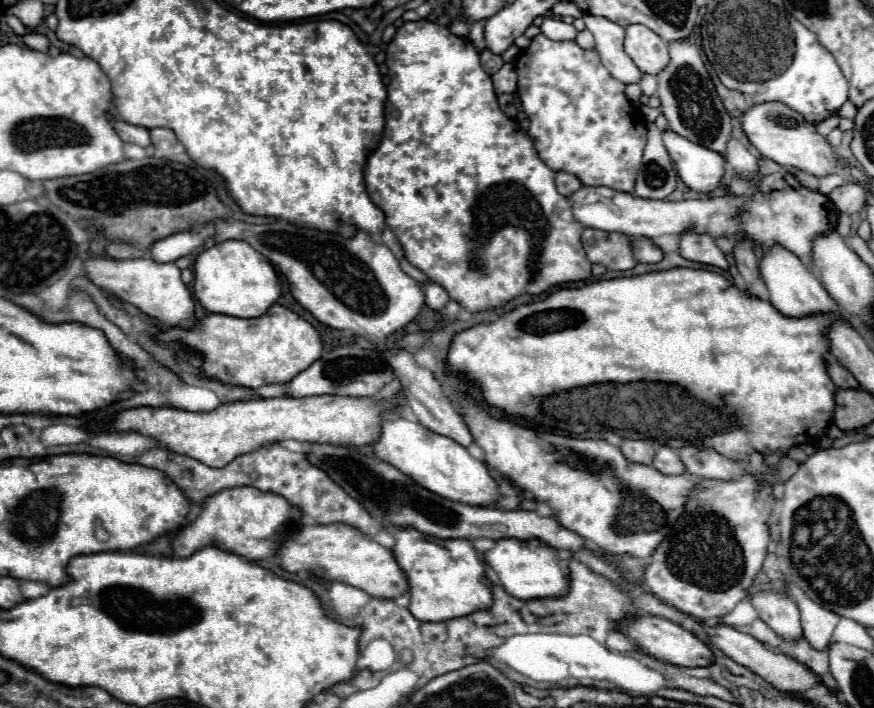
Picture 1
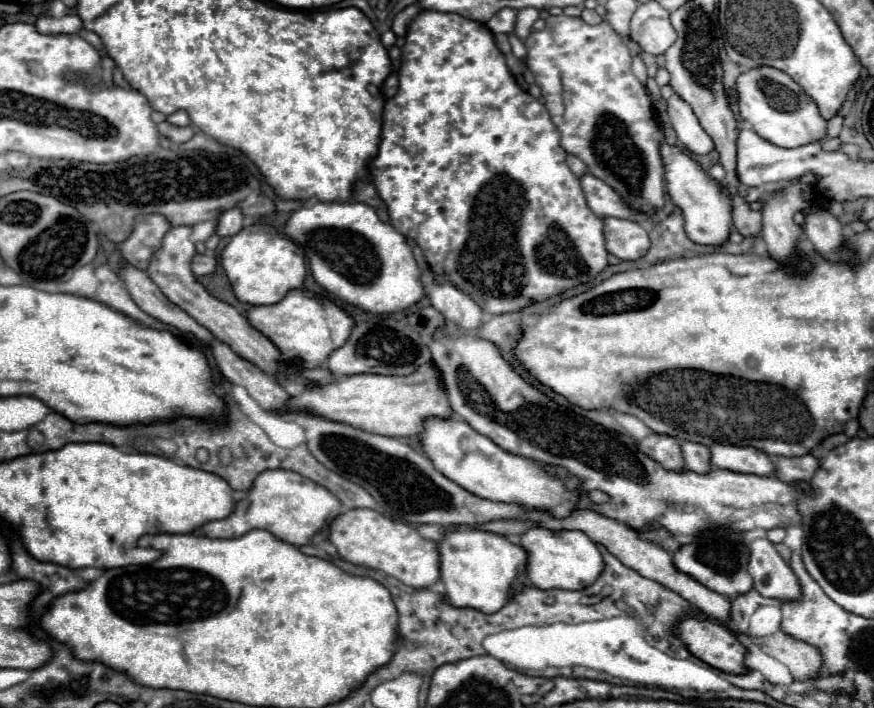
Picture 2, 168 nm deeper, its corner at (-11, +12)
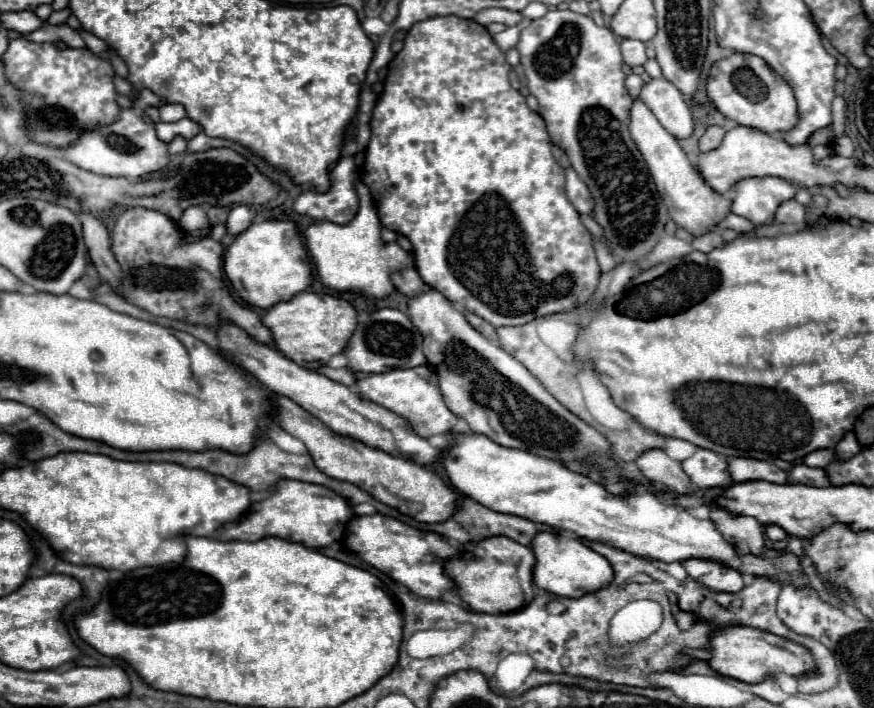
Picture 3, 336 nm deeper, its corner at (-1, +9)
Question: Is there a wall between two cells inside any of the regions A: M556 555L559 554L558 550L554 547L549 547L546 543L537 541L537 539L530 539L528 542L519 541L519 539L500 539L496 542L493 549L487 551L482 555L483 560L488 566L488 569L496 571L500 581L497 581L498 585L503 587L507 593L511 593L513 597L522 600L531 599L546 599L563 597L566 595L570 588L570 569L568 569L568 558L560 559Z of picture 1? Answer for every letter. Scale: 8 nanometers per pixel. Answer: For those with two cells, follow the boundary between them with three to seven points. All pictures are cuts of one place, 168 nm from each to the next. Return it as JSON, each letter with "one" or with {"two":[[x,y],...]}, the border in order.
{"A":"one"}

